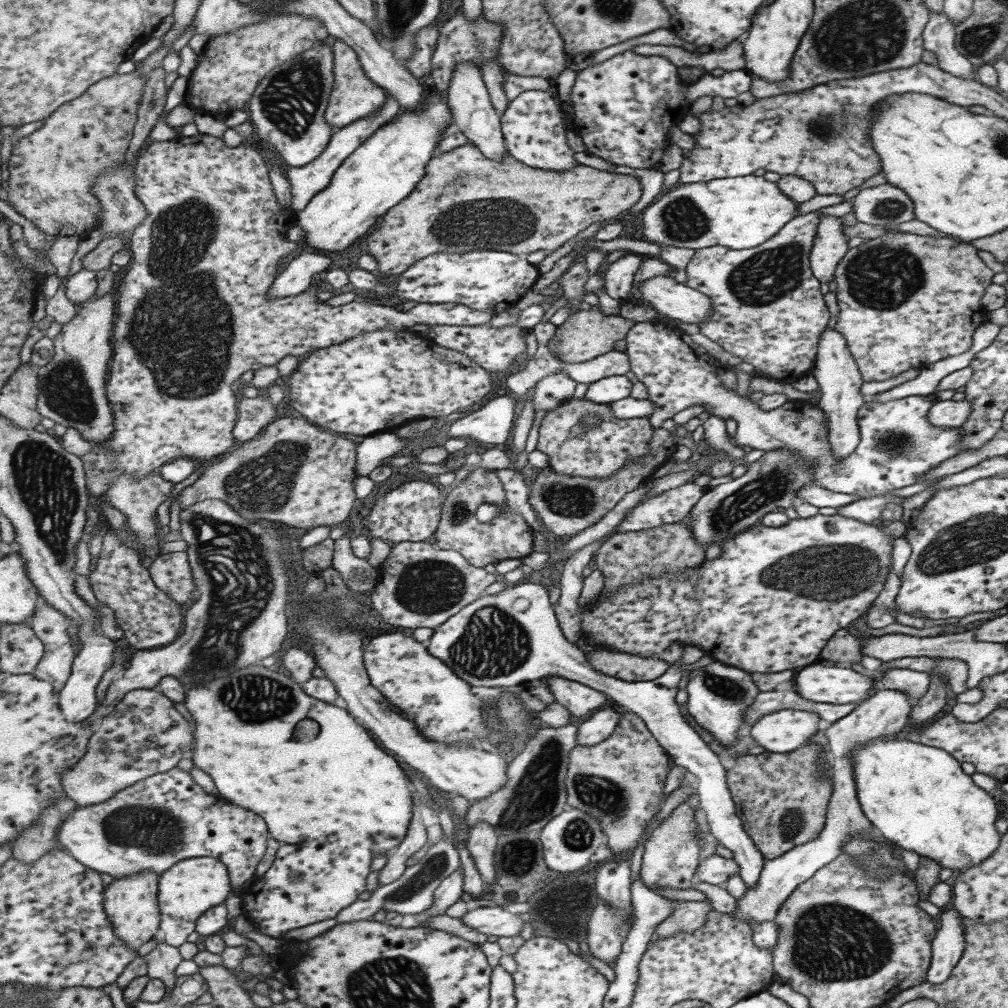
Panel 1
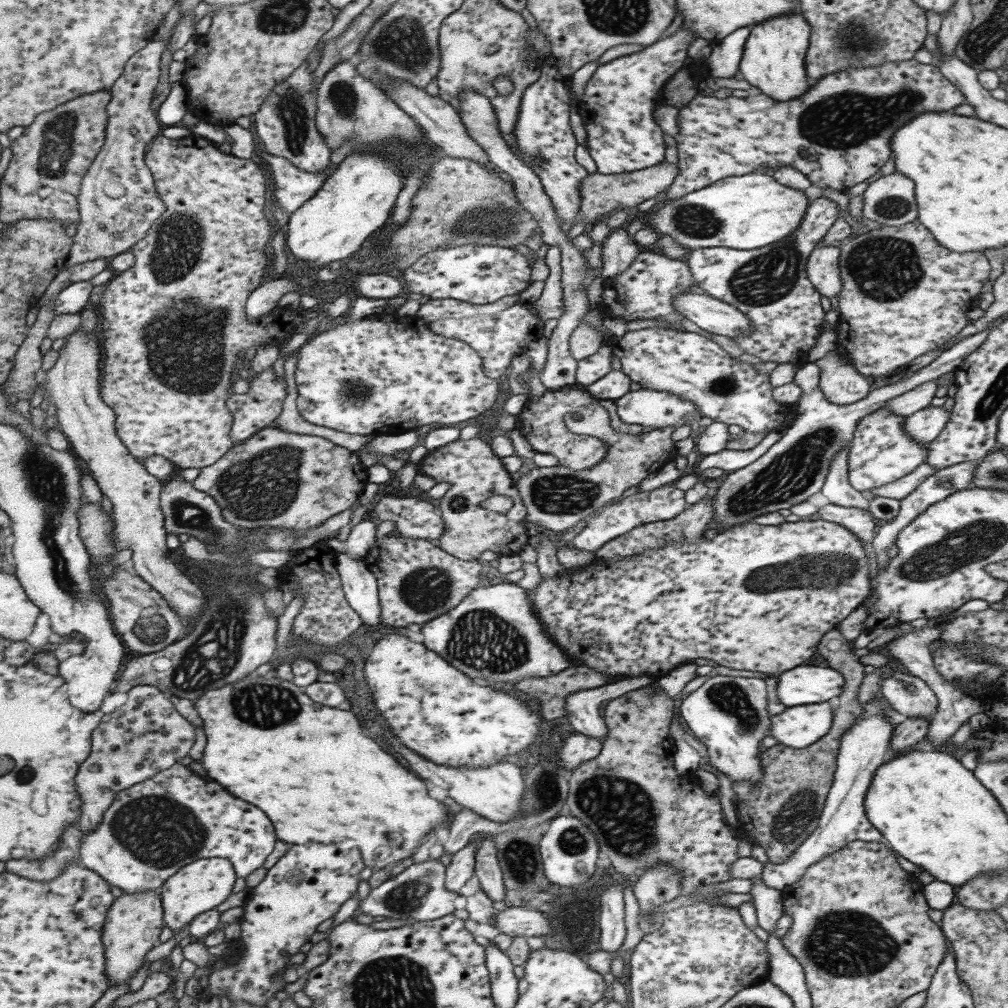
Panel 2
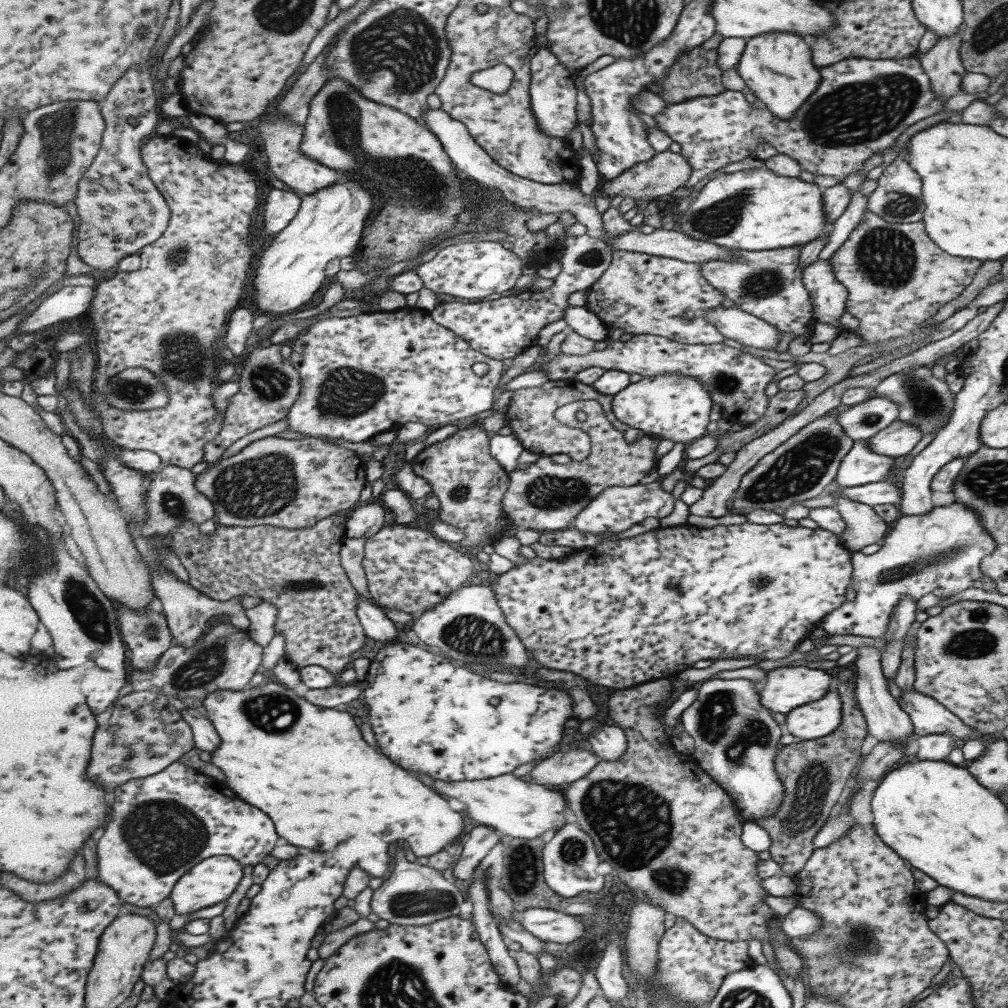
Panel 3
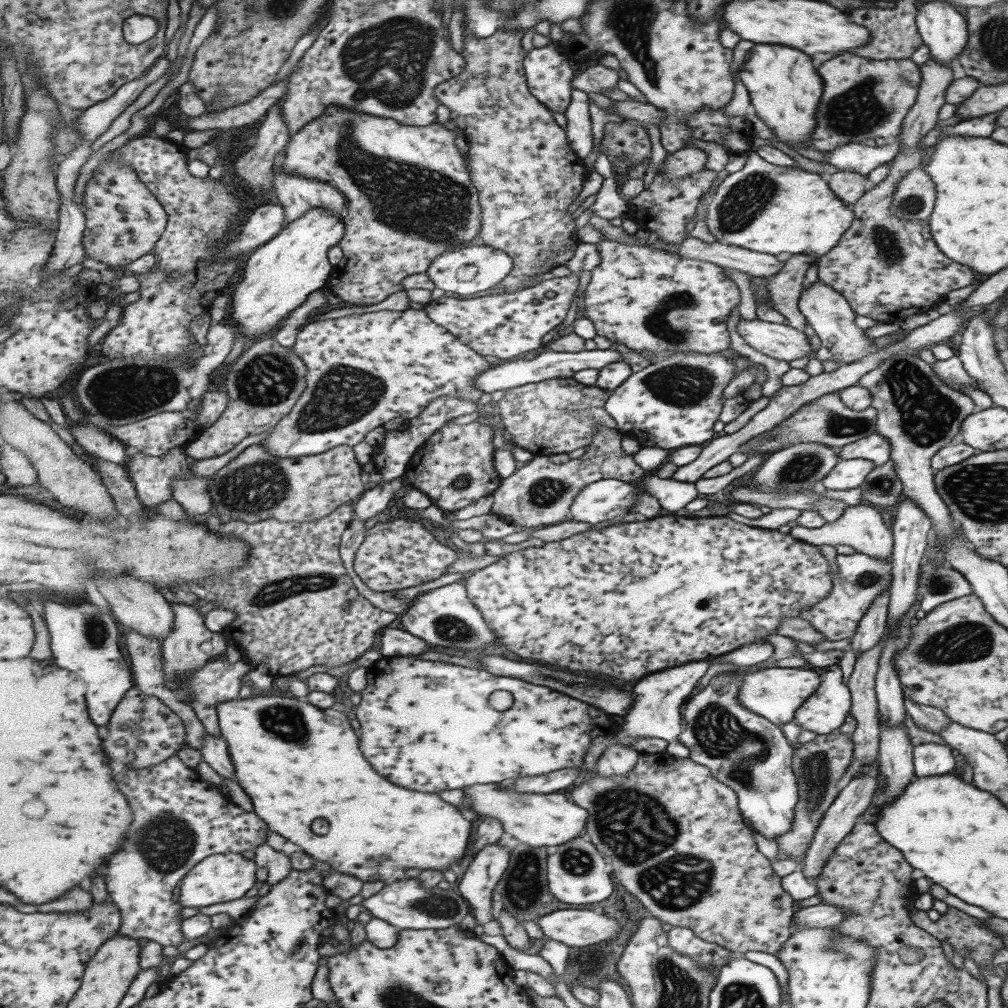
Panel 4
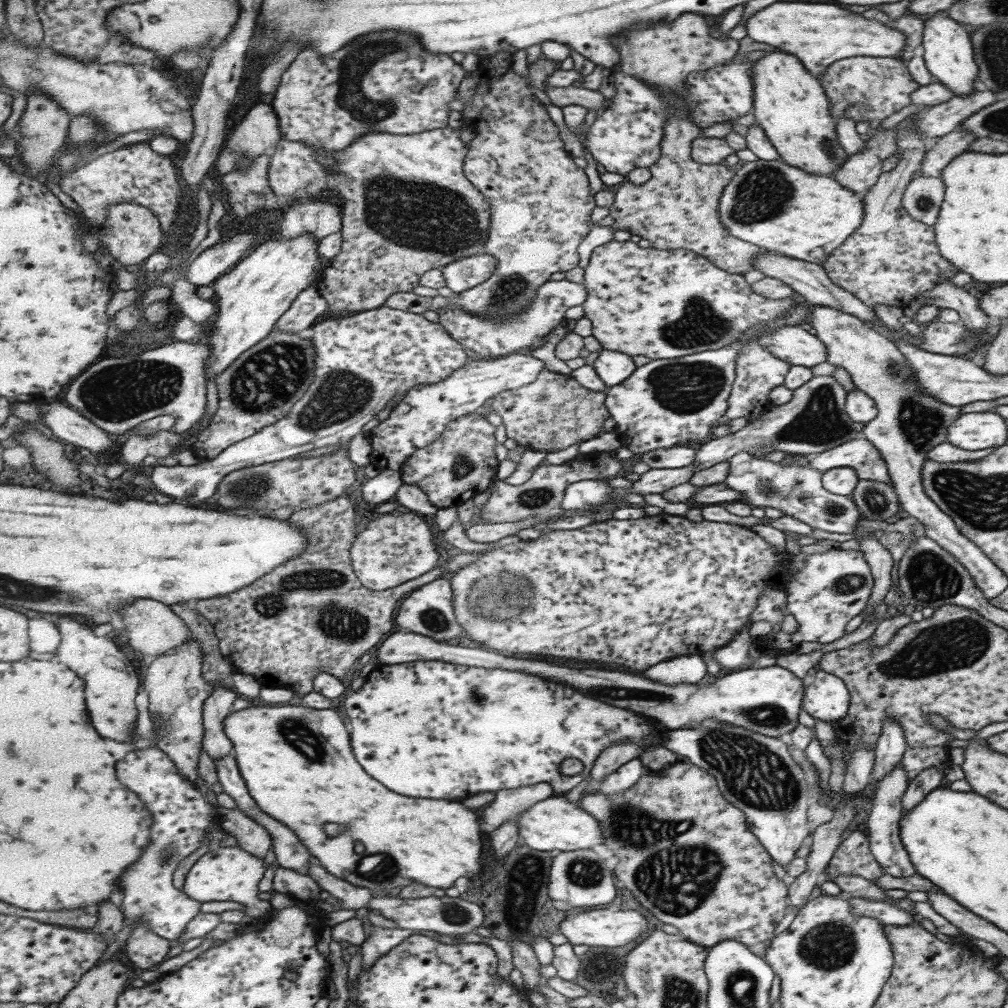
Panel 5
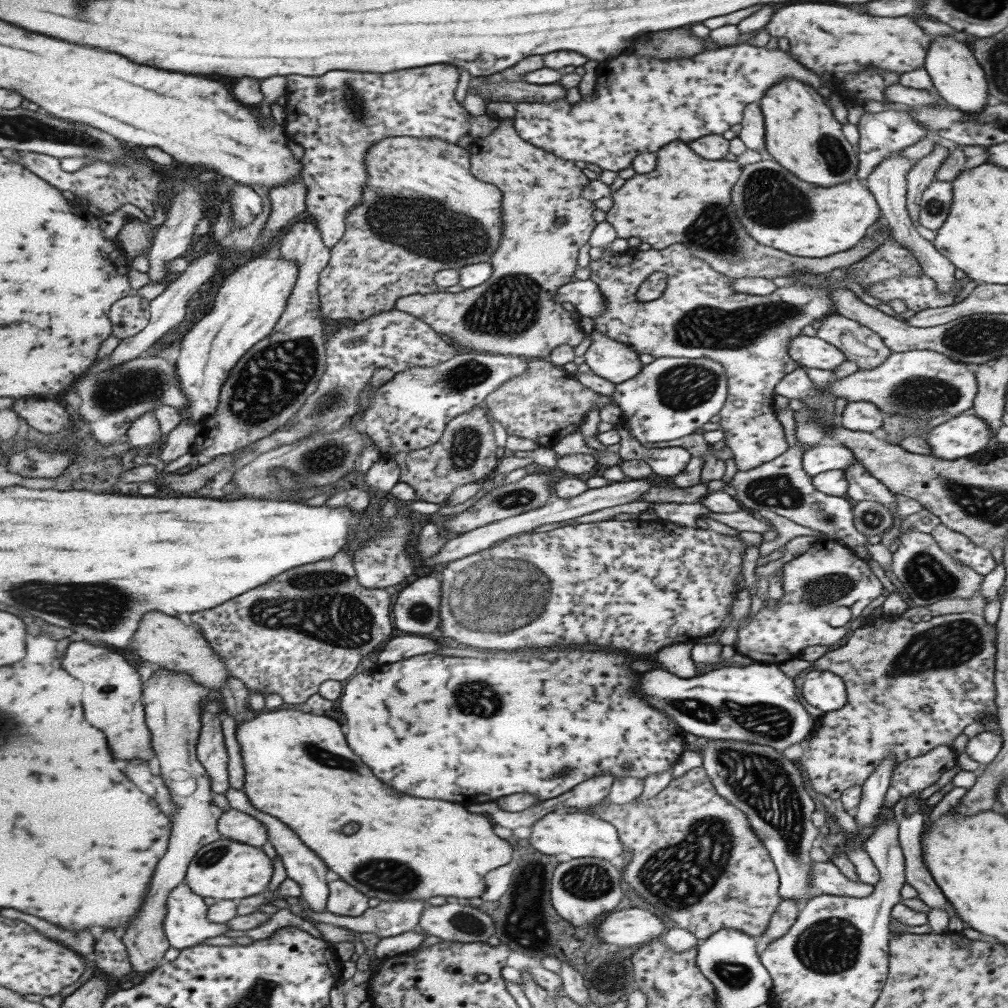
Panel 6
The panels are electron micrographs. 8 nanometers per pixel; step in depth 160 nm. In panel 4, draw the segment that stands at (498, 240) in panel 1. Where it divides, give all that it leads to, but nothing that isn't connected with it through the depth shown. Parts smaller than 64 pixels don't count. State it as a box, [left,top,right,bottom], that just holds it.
[658,147,707,178]

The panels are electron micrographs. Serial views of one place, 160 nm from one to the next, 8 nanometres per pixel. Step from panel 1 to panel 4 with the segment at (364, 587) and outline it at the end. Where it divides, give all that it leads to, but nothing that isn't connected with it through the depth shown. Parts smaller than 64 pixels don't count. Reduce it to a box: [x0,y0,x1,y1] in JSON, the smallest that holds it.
[380,627,429,656]

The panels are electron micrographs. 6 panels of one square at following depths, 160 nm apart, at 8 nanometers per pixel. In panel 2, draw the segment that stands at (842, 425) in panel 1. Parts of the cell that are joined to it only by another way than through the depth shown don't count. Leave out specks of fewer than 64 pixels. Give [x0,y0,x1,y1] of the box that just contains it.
[813,349,870,510]

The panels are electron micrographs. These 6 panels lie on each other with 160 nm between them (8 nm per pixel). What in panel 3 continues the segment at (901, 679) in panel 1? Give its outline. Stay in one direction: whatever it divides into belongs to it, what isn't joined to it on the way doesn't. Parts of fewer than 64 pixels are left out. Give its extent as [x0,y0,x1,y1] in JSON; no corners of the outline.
[899,689,984,744]

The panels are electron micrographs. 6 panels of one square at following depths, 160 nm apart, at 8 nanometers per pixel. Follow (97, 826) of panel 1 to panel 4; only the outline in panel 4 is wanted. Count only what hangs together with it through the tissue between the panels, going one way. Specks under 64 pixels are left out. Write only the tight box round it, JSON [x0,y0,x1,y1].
[107,755,270,946]

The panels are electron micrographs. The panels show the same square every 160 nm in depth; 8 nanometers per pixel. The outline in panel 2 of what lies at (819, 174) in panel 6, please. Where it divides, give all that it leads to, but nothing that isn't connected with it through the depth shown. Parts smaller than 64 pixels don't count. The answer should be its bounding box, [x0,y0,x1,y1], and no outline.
[738,12,811,102]

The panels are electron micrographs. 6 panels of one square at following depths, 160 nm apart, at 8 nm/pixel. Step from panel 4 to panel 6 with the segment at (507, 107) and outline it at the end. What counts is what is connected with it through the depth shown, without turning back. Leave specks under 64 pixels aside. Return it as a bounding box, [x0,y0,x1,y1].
[397,119,596,358]

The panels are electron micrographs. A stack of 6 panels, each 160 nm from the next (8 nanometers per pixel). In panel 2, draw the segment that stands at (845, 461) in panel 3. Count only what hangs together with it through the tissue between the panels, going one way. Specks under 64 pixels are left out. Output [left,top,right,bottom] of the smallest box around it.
[847,410,927,493]

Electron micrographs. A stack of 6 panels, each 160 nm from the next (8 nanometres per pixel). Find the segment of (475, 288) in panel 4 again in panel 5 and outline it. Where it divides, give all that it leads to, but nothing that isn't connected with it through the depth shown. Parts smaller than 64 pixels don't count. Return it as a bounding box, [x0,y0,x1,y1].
[443,252,498,293]

